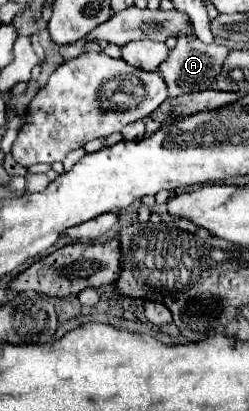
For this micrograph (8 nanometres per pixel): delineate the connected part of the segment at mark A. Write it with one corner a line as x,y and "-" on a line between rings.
179,34
177,44
169,50
167,60
159,66
163,78
167,80
169,96
179,96
187,92
201,92
203,86
213,84
213,76
217,76
223,68
223,62
227,58
229,50
219,44
203,44
197,36

